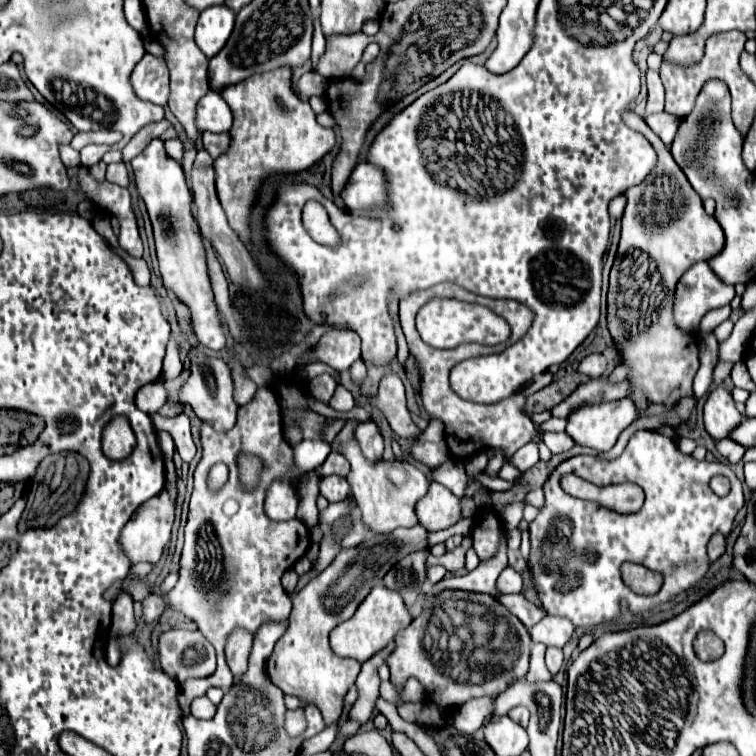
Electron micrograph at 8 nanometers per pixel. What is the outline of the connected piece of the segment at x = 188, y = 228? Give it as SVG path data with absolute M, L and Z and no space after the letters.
M152 139L150 145L130 161L130 165L134 171L138 193L146 203L154 227L156 255L164 287L172 291L180 301L184 301L184 305L190 307L198 341L212 351L221 351L226 345L226 337L220 327L218 309L214 303L214 293L206 269L206 253L198 235L198 225L190 213L192 193L186 185L182 165L166 155L162 139Z

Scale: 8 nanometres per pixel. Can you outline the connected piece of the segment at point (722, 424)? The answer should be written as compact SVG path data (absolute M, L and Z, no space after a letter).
M716 387L704 405L704 425L706 431L712 439L724 439L732 433L732 429L736 429L736 425L740 425L742 415L738 413L738 409L734 407L734 399L730 395L730 391L726 391L724 387Z

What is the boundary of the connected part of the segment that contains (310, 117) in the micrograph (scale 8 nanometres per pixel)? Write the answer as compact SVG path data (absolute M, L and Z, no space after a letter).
M272 69L272 73L260 73L256 77L248 77L248 81L240 81L232 87L226 87L222 91L222 99L228 103L228 107L234 113L234 125L230 129L230 147L224 155L220 155L214 161L216 171L216 189L218 199L228 215L230 227L240 235L242 241L246 241L246 227L250 217L252 201L256 199L256 191L260 187L260 181L274 173L298 173L302 169L312 167L316 161L320 161L336 143L334 131L326 129L316 123L316 115L310 109L306 101L300 101L300 97L292 89L292 69Z

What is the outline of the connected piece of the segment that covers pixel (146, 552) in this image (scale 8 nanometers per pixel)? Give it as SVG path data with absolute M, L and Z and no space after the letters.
M166 489L162 493L158 493L156 497L148 499L144 505L140 505L140 509L136 509L136 513L132 515L132 521L128 521L128 525L124 525L124 529L120 533L120 547L124 547L132 565L136 565L140 561L148 561L148 563L160 561L160 557L170 541L172 523L174 523L174 501L170 499Z

